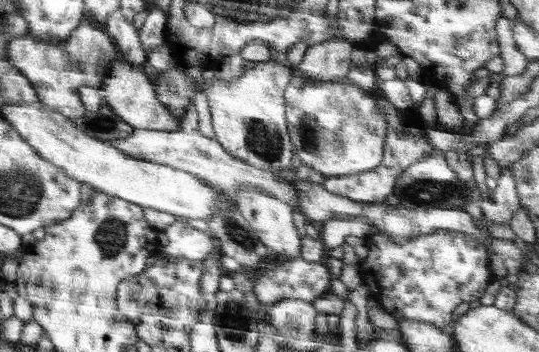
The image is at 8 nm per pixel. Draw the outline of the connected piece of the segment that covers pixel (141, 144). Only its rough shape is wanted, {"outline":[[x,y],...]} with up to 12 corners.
{"outline":[[188,127],[134,129],[109,144],[201,177],[225,193],[254,186],[293,207],[277,172],[230,155]]}

